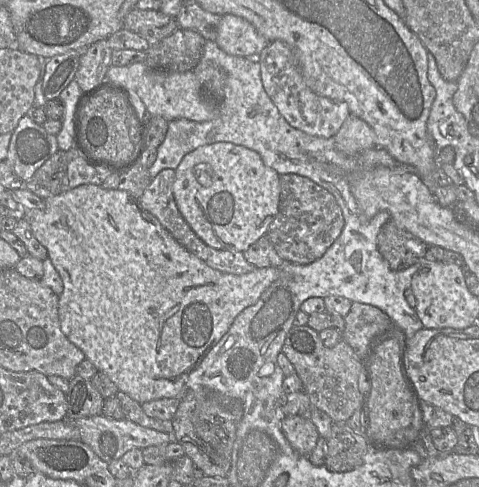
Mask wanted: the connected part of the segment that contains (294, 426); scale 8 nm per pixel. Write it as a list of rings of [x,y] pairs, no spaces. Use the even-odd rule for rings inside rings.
[[[284,416],[280,426],[293,449],[304,456],[311,454],[320,435],[309,416]]]

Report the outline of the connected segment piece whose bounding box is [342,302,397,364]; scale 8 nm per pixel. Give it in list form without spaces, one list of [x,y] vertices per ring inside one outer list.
[[[353,302],[344,317],[345,329],[342,340],[347,342],[364,363],[368,361],[375,345],[397,329],[389,316],[379,308],[360,302]]]

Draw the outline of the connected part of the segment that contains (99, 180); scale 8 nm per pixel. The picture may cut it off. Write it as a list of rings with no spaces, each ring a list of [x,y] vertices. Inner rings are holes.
[[[71,148],[67,154],[67,171],[62,180],[61,192],[85,184],[99,185],[105,189],[118,188],[119,173],[89,164],[79,151]]]

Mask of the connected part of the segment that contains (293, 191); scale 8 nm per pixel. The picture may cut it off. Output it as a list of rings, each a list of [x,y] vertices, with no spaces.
[[[298,174],[280,175],[279,211],[265,235],[285,262],[309,264],[319,259],[339,237],[343,227],[342,210],[329,191]]]

